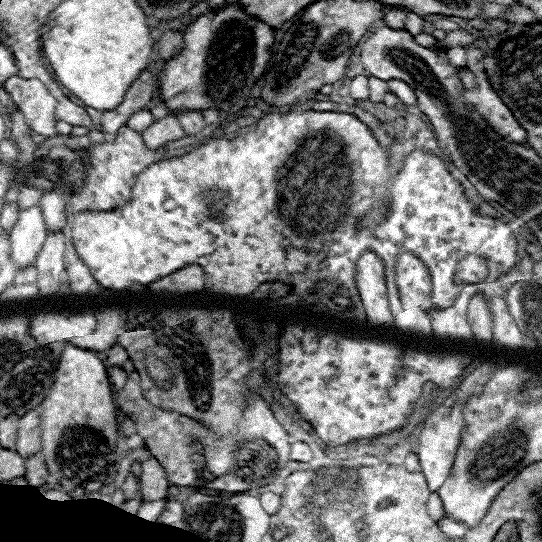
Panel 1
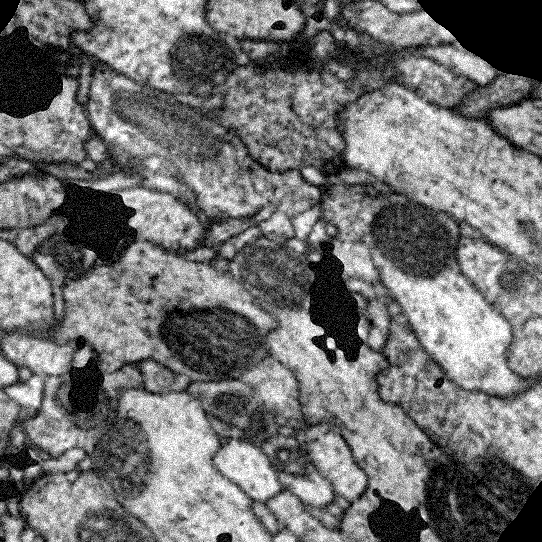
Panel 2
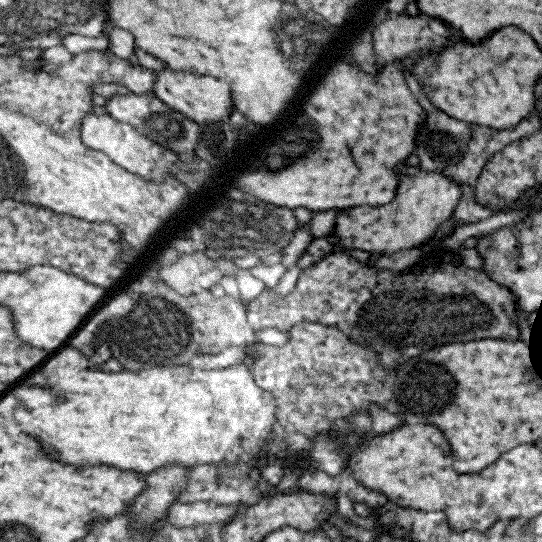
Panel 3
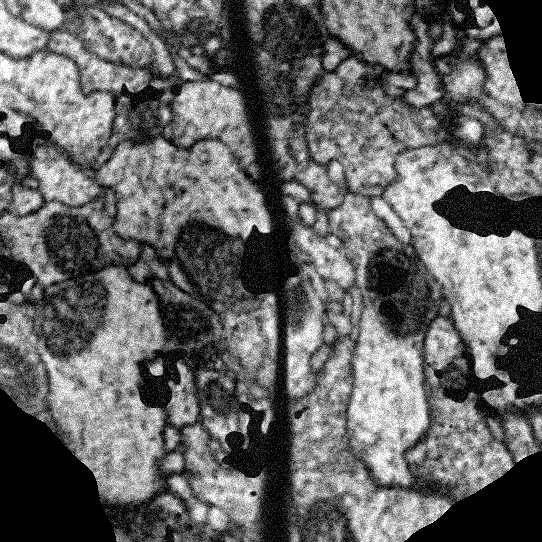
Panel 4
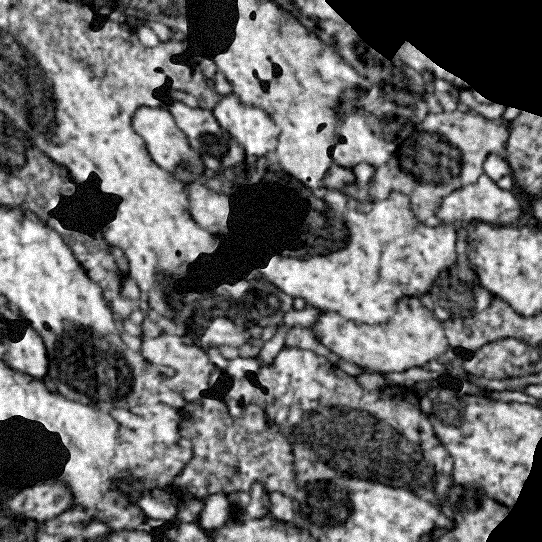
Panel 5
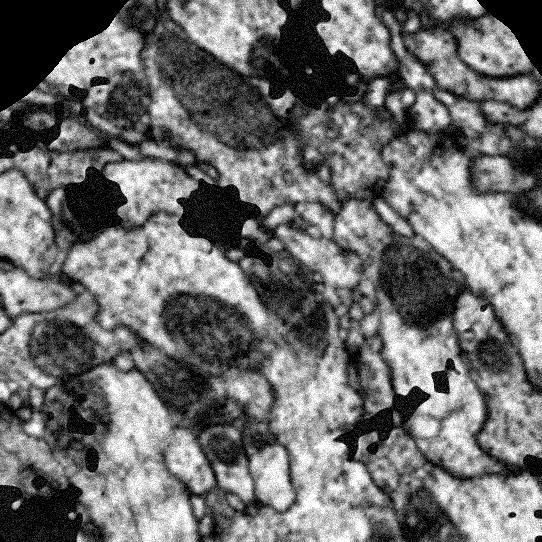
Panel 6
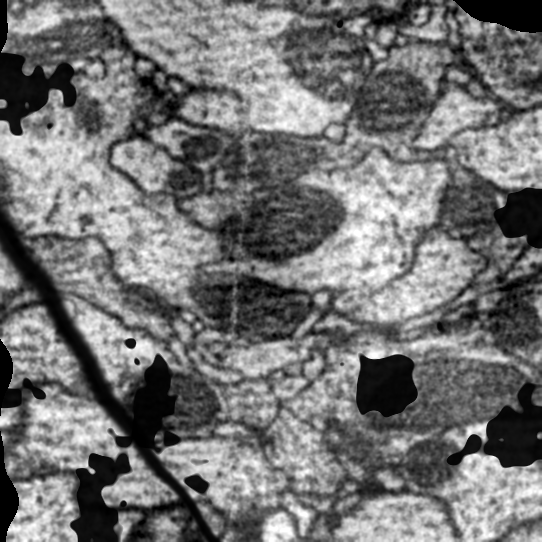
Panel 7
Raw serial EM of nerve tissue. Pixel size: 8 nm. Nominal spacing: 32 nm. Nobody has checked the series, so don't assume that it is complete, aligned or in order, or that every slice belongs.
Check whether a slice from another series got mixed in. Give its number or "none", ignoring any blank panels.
1

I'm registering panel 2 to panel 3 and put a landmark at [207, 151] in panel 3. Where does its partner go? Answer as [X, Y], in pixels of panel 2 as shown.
[266, 426]

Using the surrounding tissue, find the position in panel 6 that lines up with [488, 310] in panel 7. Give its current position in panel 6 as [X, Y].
[136, 132]

